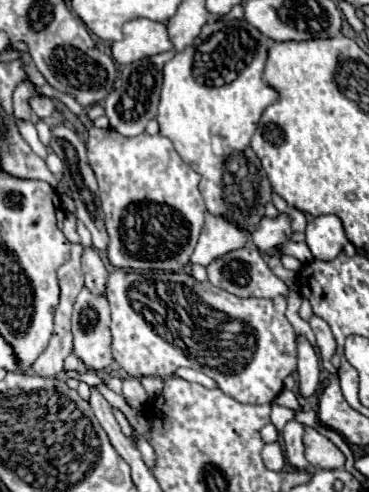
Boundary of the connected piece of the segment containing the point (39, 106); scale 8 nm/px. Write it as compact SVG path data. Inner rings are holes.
M30 97L28 105L40 119L46 119L54 113L54 103L50 97Z

